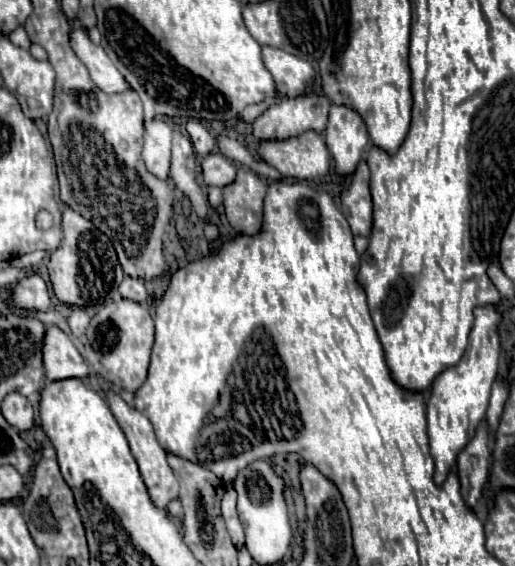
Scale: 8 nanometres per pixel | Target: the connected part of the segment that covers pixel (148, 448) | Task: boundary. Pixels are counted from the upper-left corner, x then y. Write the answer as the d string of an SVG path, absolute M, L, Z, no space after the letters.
M108 392L108 406L110 406L116 422L120 424L120 428L122 428L122 432L124 432L128 444L130 444L132 456L136 458L136 464L138 464L138 470L140 470L142 480L146 484L146 490L150 494L150 500L154 502L154 506L166 508L170 500L178 498L178 480L174 478L168 462L166 462L166 452L160 448L150 420L142 412L138 412L136 408L128 406L116 392Z

